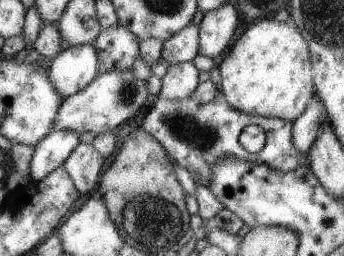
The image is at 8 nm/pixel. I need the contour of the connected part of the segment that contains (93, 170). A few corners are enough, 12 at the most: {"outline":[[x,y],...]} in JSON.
{"outline":[[79,143],[63,168],[77,192],[89,195],[101,180],[105,157]]}

